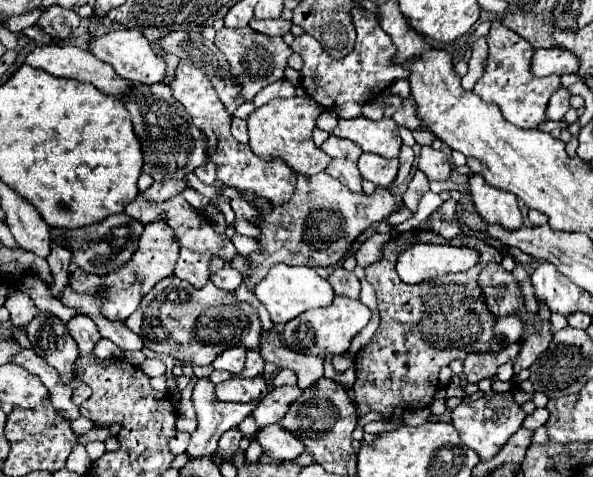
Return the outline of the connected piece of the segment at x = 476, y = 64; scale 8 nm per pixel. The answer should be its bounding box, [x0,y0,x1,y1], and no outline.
[463,38,488,89]

